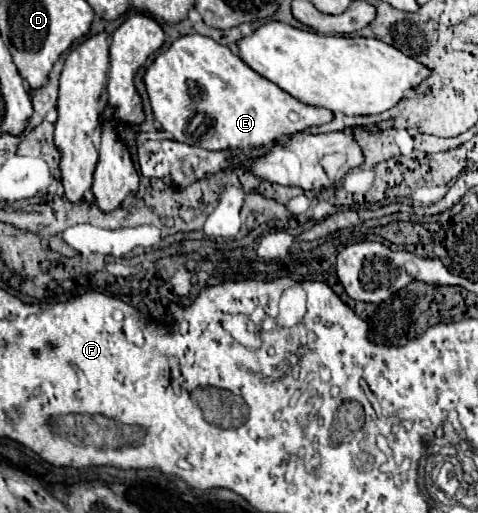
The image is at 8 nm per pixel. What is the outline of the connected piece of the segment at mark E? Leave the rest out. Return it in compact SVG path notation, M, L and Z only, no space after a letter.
M204 35L176 39L170 49L154 59L144 81L160 127L172 133L176 141L202 145L208 151L264 147L284 135L294 135L334 119L330 109L300 103L276 83L250 69L226 45Z

